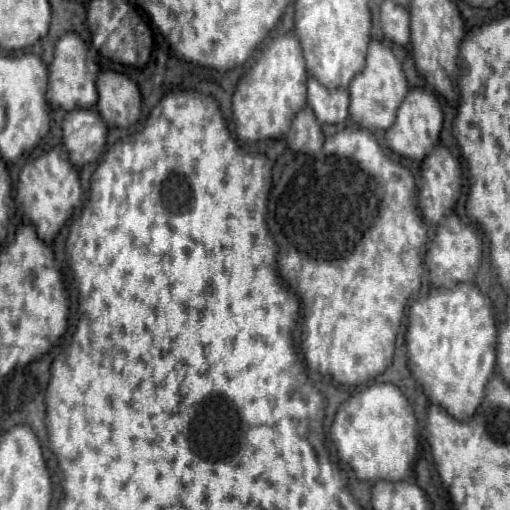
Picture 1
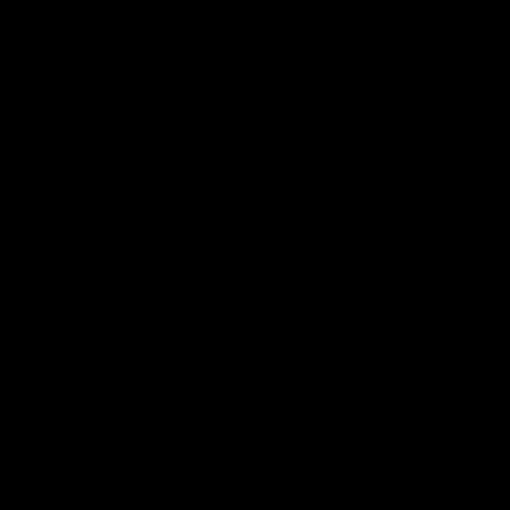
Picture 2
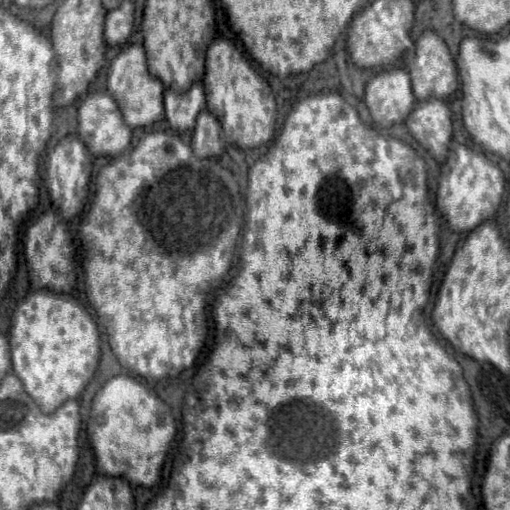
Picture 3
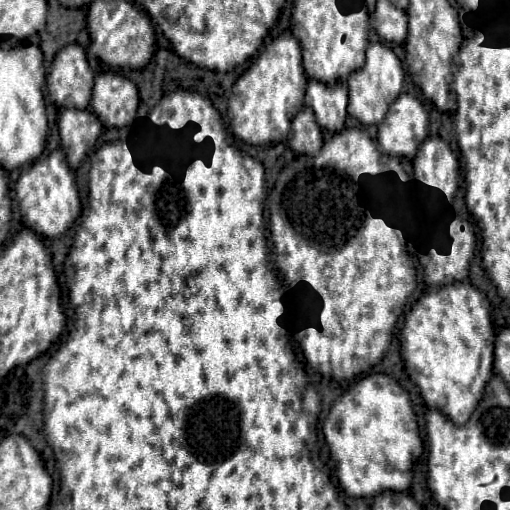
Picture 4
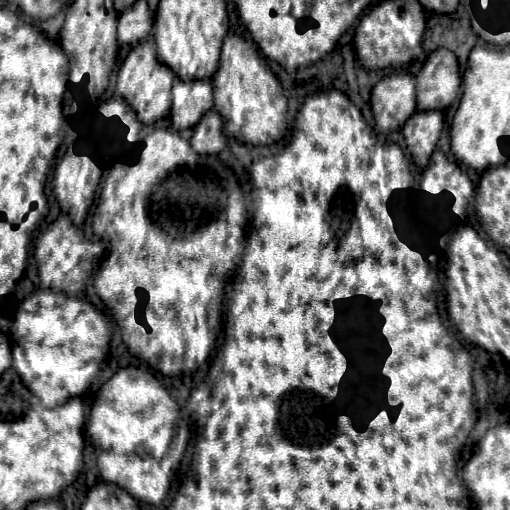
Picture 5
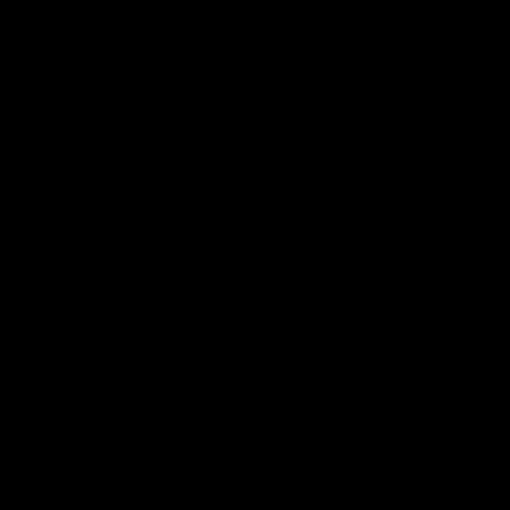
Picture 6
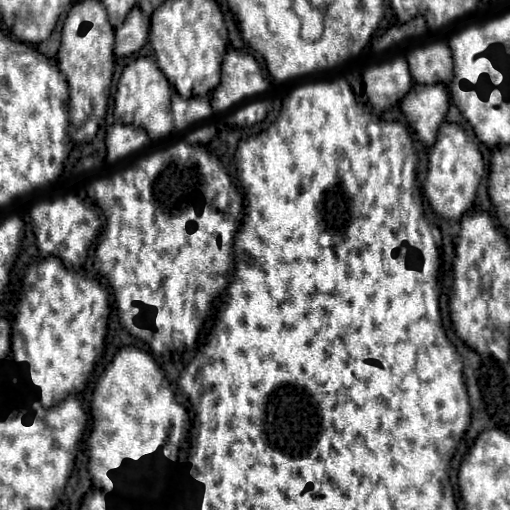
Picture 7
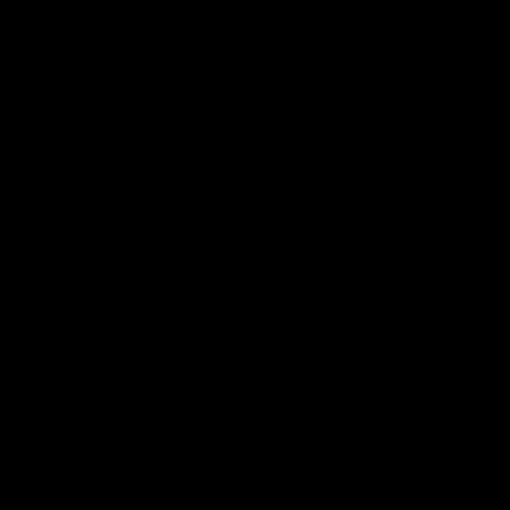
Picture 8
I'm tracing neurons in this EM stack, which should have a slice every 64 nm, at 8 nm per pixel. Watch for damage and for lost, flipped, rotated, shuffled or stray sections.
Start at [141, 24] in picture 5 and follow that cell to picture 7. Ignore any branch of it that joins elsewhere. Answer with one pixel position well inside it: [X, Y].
[130, 39]

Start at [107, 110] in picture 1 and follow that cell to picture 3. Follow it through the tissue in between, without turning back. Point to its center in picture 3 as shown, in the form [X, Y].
[389, 97]

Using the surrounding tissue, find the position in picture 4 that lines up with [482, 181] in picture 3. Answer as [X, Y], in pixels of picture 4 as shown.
[37, 188]

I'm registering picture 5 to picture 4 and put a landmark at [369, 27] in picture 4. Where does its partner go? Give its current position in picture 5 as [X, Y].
[153, 30]

